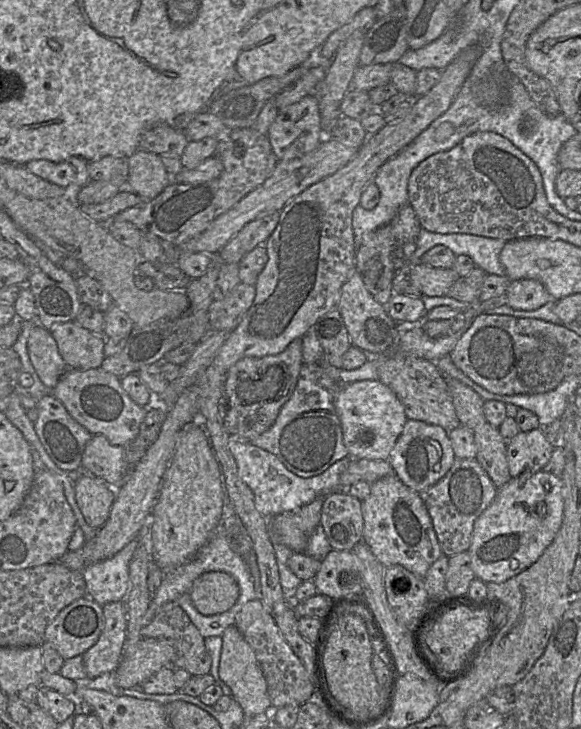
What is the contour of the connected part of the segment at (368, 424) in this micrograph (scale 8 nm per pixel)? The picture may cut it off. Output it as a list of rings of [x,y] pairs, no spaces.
[[[379,380],[359,381],[340,386],[334,406],[341,423],[343,442],[351,459],[388,461],[408,420],[396,394]]]

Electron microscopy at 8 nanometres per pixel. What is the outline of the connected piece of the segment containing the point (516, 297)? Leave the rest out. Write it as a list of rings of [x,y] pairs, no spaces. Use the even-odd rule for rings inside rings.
[[[534,279],[511,281],[505,293],[507,305],[515,310],[537,310],[552,300],[542,283]]]

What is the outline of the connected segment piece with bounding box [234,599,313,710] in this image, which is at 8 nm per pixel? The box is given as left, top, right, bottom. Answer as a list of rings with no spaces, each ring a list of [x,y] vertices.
[[[254,599],[245,603],[235,617],[234,626],[254,650],[267,683],[271,709],[278,709],[286,705],[300,706],[310,701],[313,690],[312,678],[293,649],[285,641],[262,601]]]

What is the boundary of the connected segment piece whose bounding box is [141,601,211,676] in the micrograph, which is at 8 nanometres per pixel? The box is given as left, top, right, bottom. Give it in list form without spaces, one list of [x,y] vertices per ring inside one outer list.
[[[176,601],[167,602],[159,608],[152,621],[147,626],[142,627],[141,637],[167,640],[176,653],[176,659],[172,665],[174,669],[184,669],[192,676],[210,673],[211,657],[205,646],[205,638]]]

